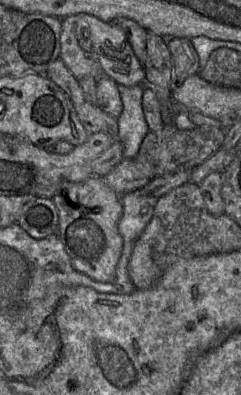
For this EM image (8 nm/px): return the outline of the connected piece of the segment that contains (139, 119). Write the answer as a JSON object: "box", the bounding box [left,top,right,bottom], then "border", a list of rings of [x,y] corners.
{"box":[114,84,149,159],"border":[[[117,84],[117,89],[123,109],[116,119],[118,129],[114,141],[118,140],[122,144],[124,158],[132,159],[137,155],[149,131],[142,108],[144,86],[136,84],[128,87]]]}

